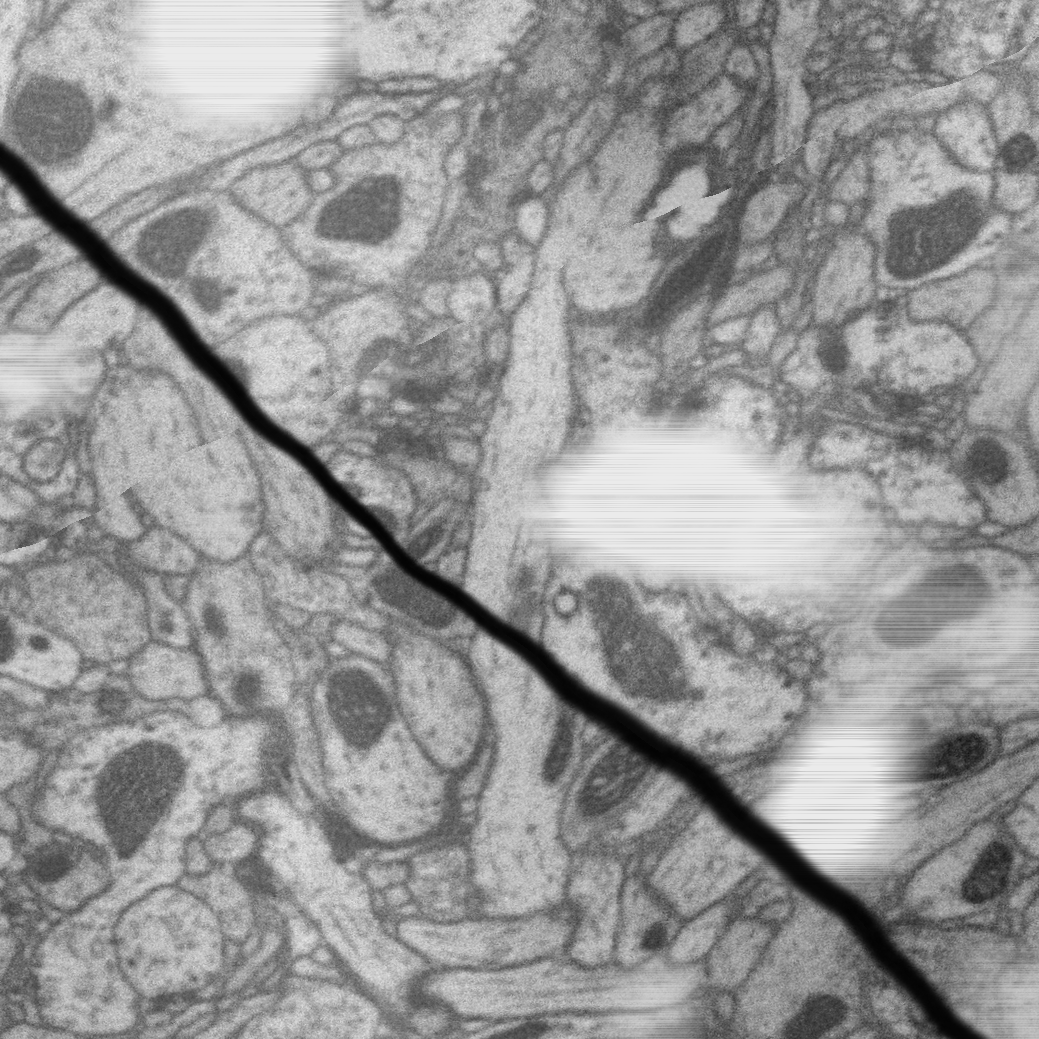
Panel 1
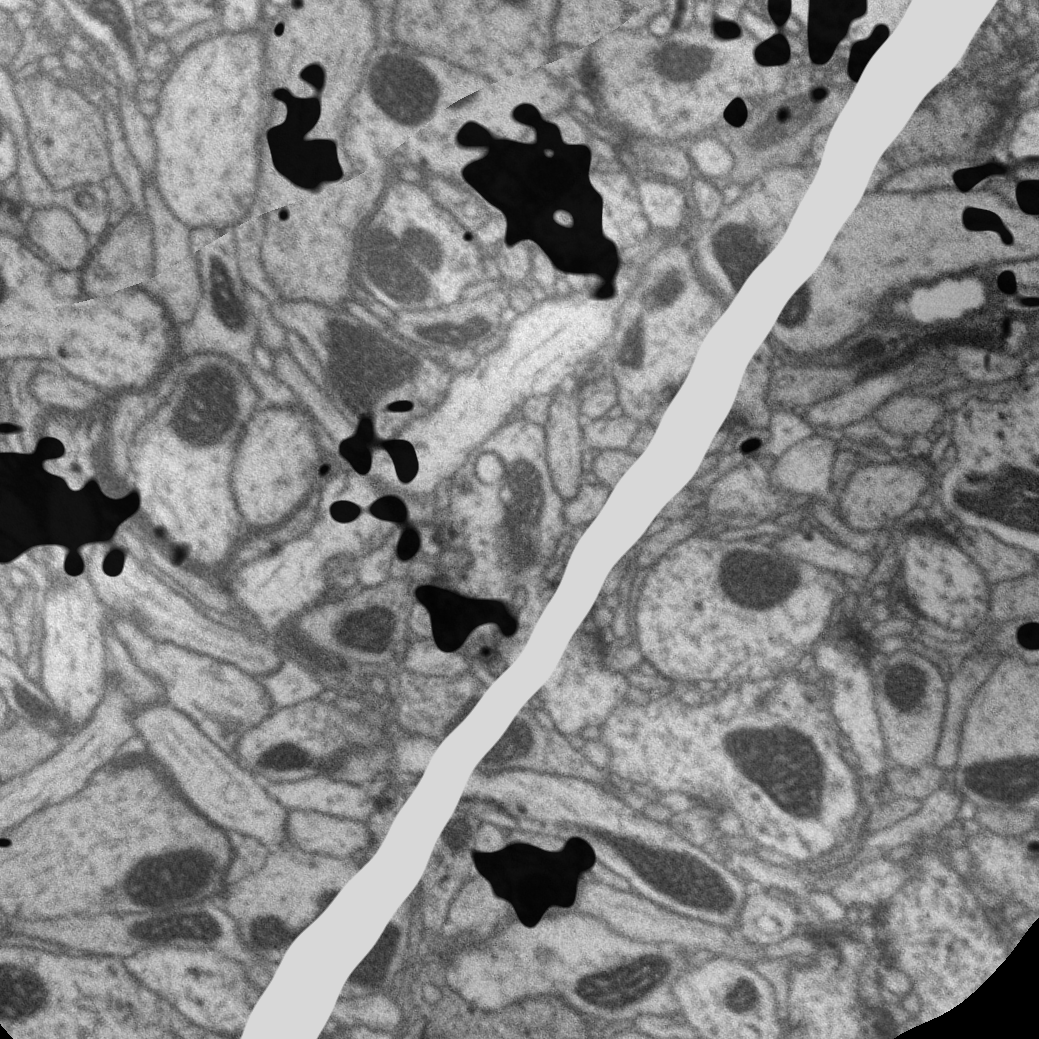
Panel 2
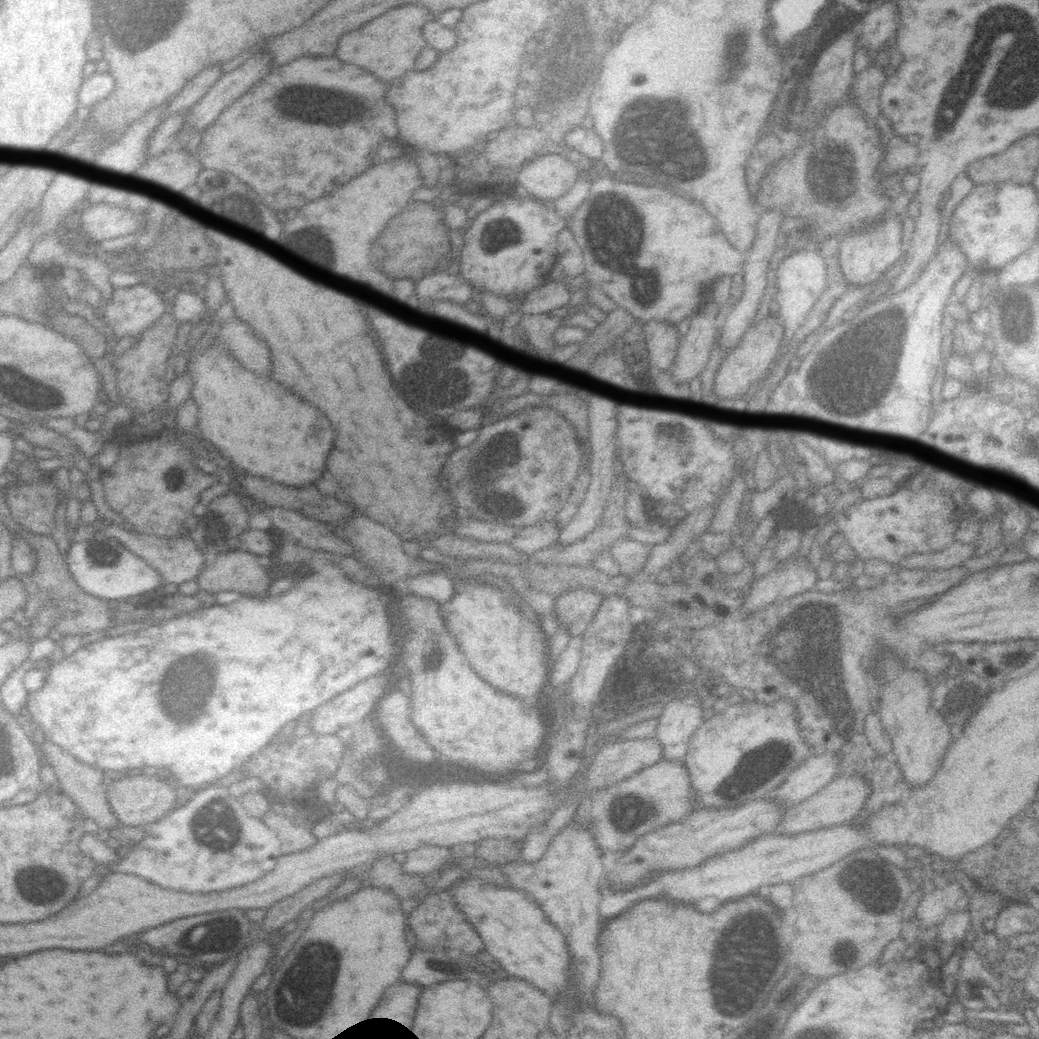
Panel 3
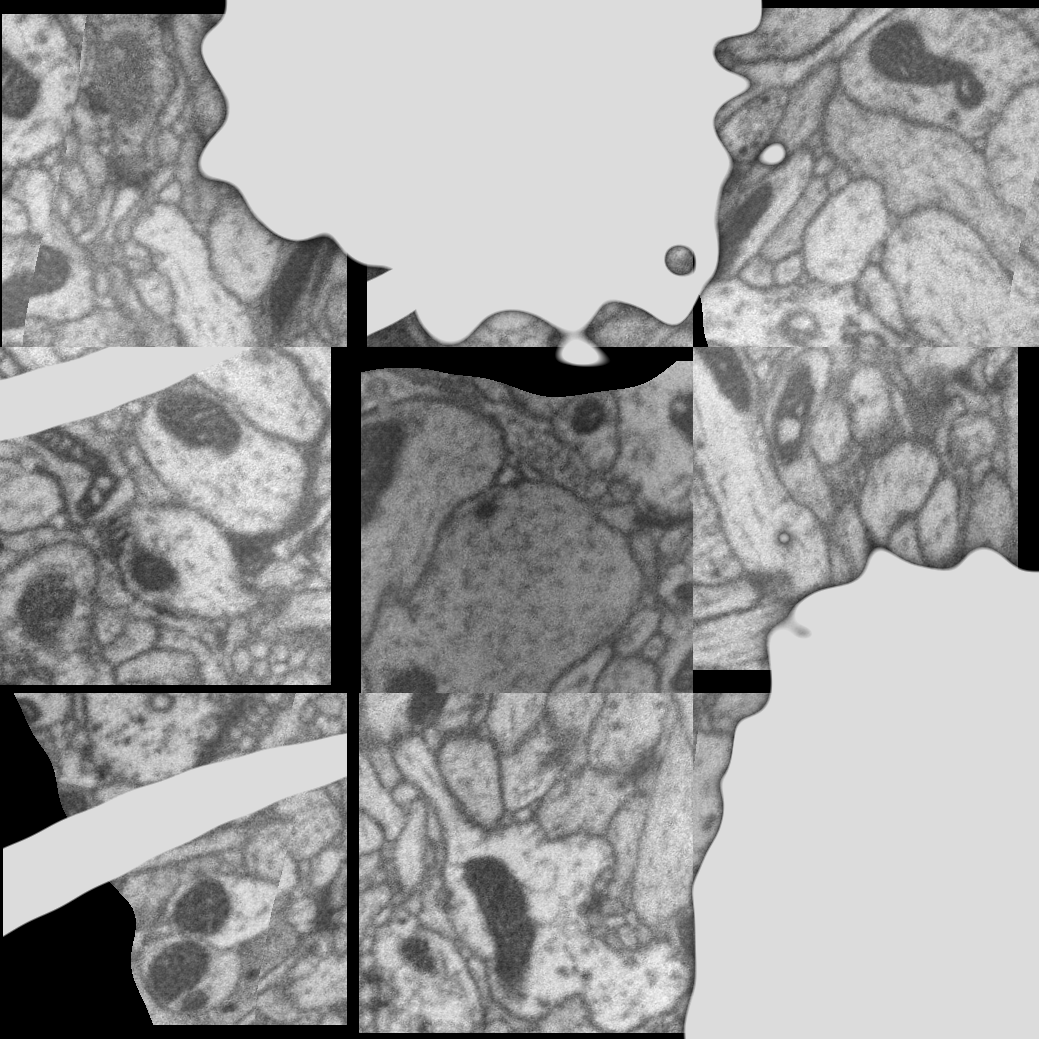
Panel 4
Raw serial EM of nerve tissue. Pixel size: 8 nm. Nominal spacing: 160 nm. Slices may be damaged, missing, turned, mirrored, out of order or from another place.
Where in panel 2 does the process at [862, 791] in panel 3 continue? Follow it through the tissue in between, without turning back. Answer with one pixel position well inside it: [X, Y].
[323, 834]

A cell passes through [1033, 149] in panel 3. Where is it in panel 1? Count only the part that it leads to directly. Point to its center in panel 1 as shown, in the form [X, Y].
[961, 301]

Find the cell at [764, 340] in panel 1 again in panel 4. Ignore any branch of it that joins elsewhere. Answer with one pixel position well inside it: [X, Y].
[409, 861]

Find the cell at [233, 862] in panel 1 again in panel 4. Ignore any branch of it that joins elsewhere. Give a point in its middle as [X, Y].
[138, 637]

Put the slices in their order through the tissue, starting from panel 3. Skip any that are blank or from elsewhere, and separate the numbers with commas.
3, 2, 1, 4

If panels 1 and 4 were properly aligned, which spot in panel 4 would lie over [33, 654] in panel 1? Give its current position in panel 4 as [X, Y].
[255, 906]

